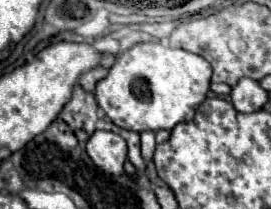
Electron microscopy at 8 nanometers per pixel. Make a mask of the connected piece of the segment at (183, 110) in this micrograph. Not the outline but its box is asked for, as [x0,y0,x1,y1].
[95,42,211,132]

